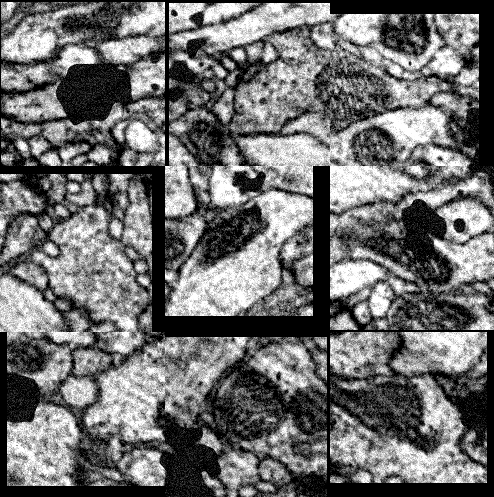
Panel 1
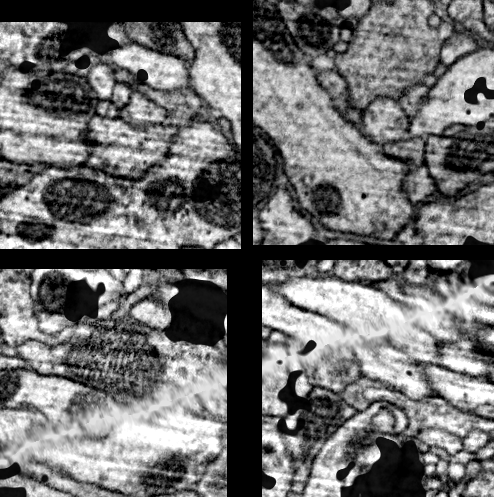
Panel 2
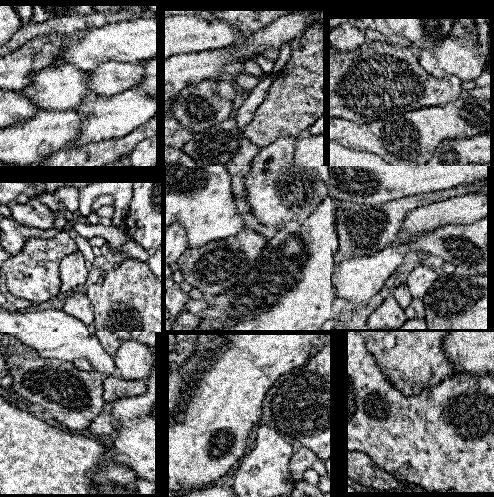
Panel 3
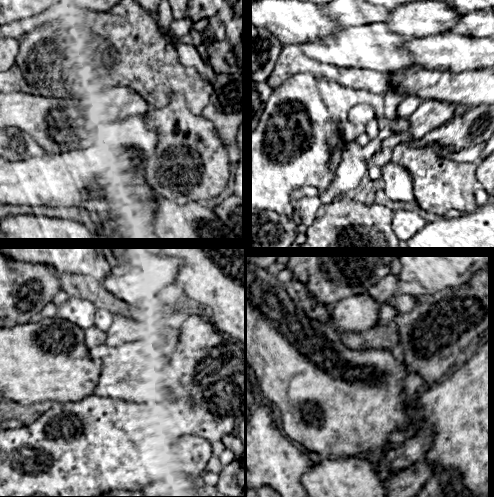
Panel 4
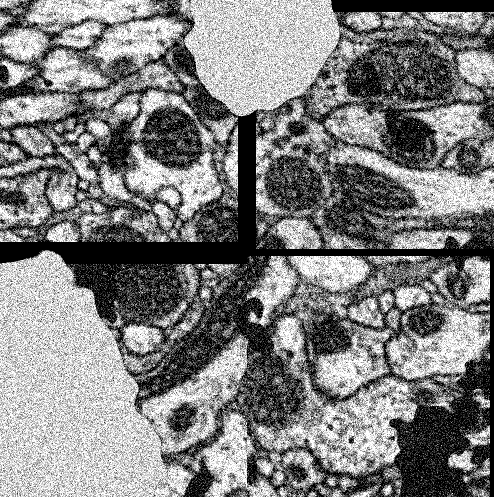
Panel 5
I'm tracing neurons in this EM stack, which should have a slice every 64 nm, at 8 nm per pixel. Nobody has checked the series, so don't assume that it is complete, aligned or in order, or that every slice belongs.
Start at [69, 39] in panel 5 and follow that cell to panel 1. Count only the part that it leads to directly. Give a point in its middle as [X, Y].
[124, 51]

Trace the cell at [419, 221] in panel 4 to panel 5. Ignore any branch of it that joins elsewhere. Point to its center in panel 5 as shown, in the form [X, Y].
[64, 237]

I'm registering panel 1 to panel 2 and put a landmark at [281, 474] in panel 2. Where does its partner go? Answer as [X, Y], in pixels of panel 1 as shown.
[215, 180]

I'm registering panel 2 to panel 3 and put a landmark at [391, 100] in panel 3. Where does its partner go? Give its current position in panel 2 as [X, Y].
[100, 373]

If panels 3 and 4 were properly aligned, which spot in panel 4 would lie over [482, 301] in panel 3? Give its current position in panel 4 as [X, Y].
[23, 347]

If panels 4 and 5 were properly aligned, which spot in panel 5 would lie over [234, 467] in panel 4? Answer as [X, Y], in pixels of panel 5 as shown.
[261, 478]

